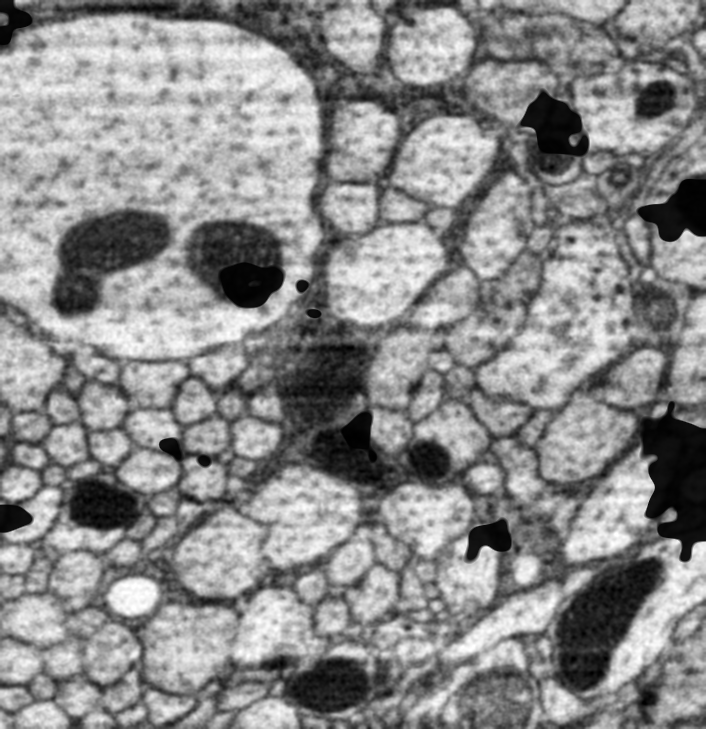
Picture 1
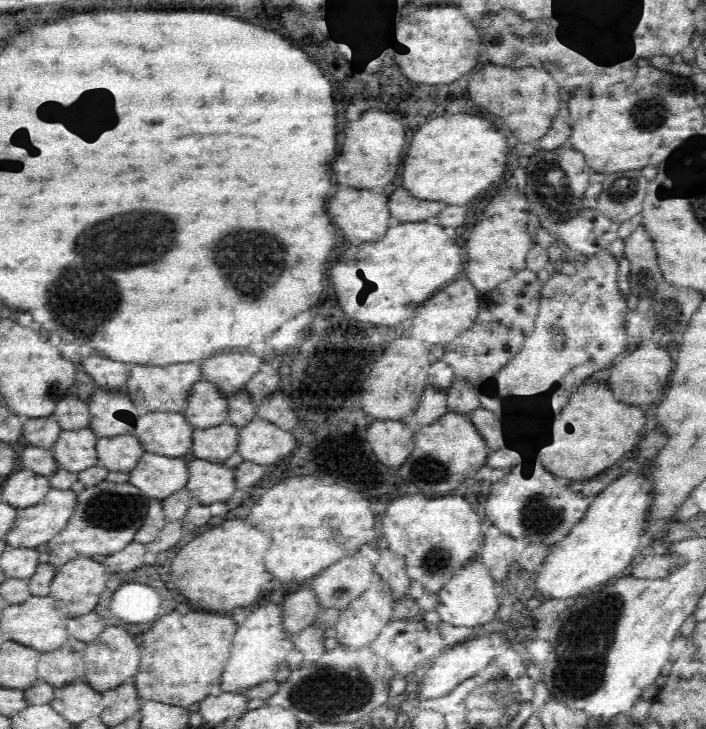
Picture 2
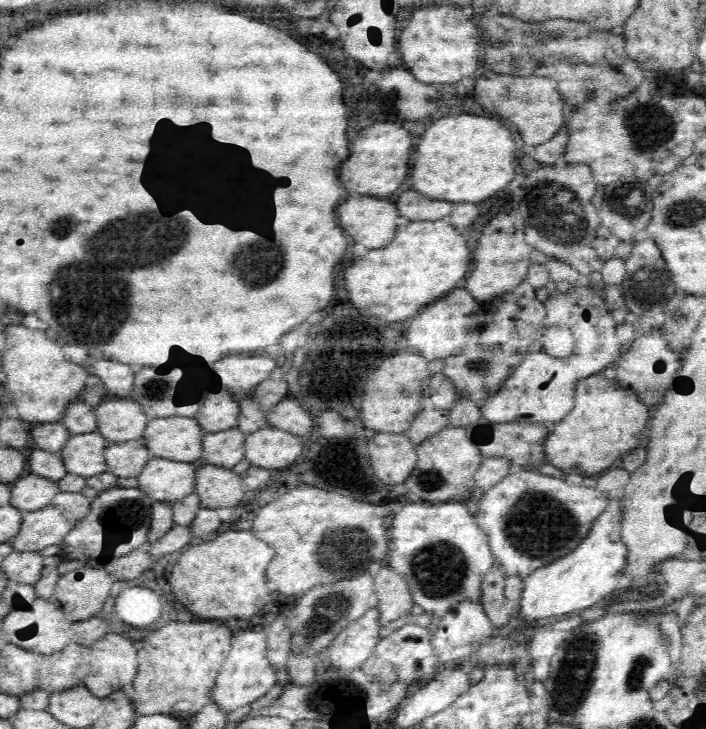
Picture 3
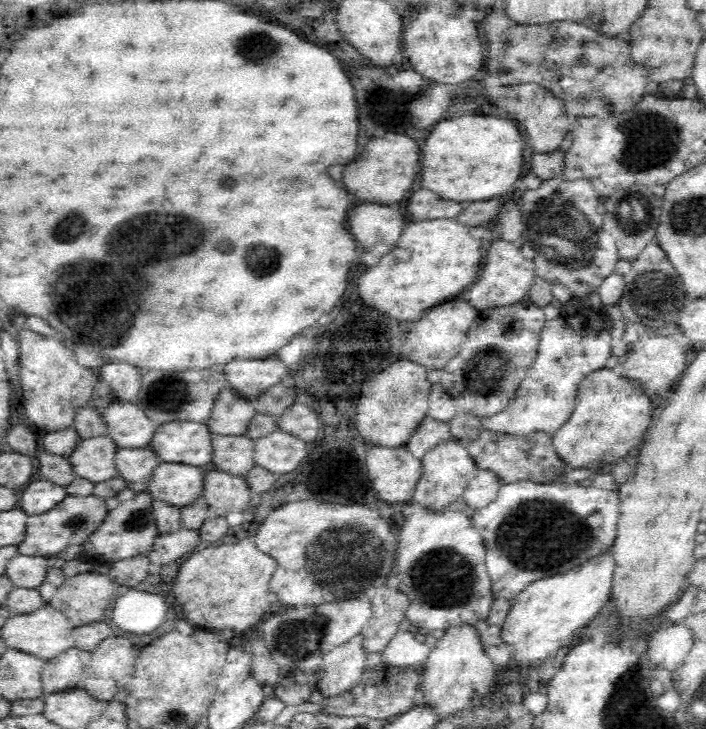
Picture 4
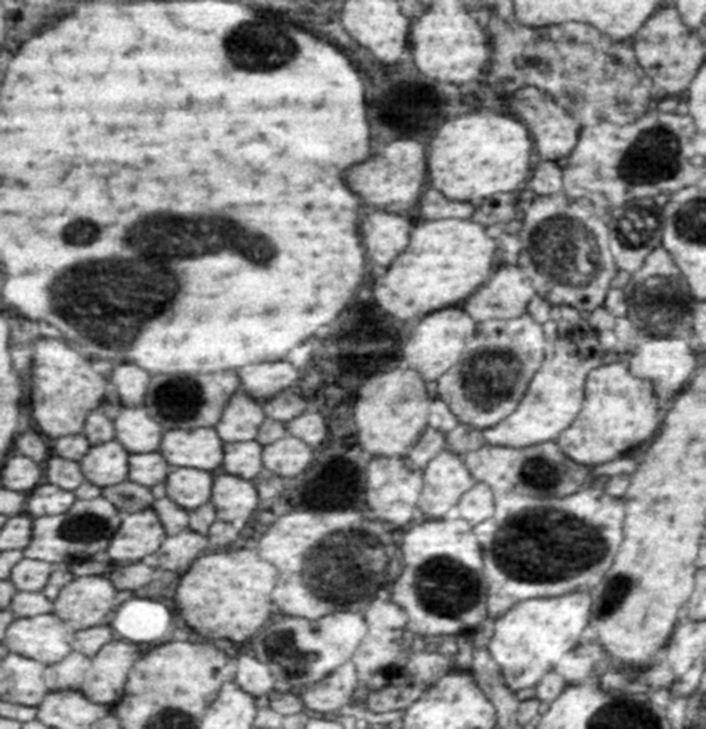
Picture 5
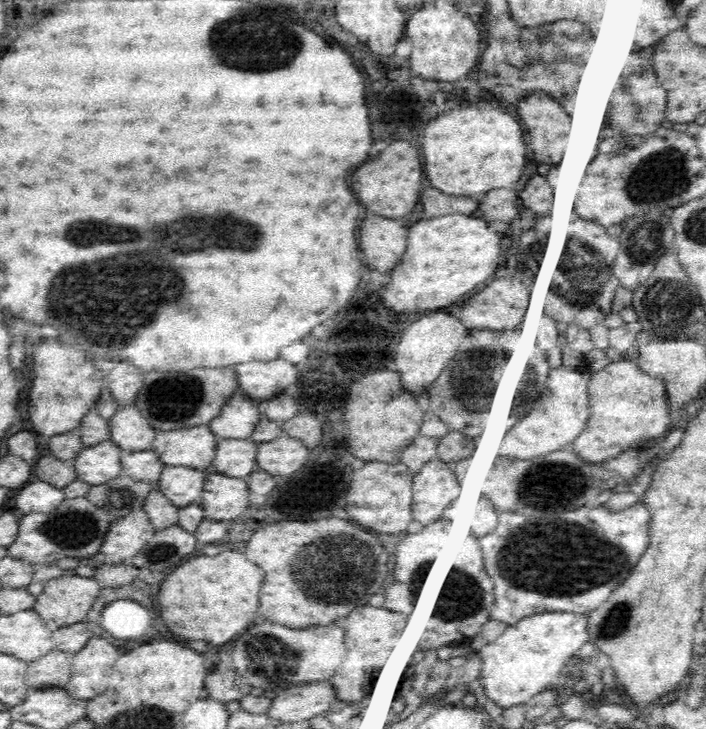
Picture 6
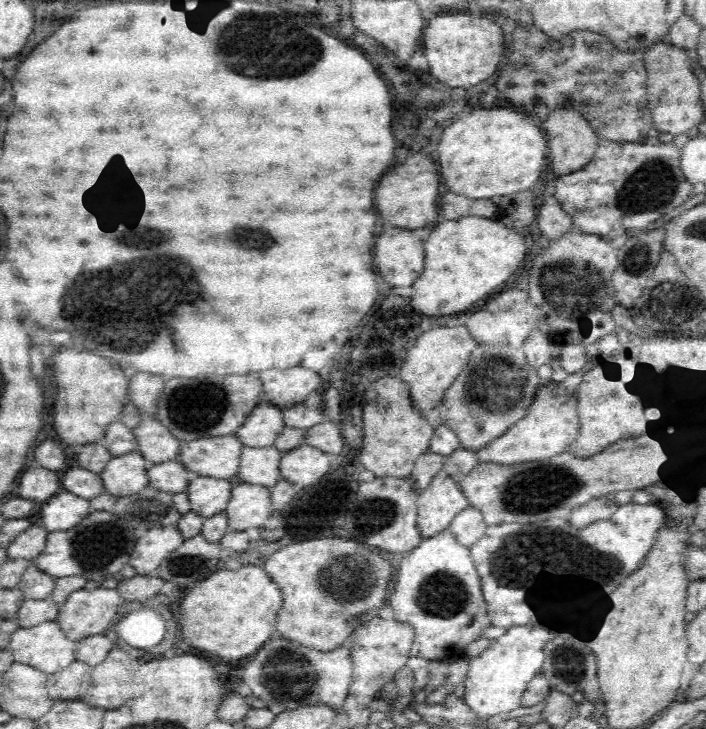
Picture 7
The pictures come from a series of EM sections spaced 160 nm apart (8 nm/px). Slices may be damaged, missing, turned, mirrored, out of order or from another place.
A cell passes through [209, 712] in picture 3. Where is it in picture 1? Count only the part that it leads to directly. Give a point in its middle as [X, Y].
[249, 692]

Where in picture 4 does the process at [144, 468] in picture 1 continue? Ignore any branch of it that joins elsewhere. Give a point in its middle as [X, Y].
[176, 484]

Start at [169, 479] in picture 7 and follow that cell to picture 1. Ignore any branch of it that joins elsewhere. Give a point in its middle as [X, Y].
[110, 447]

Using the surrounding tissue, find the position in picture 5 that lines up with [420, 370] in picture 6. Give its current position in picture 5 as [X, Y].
[429, 373]

